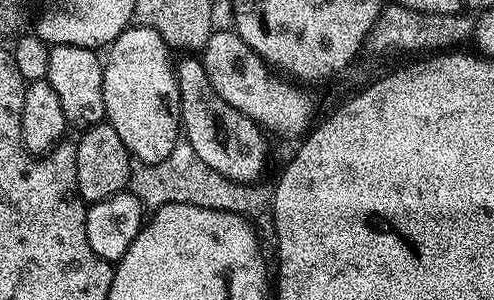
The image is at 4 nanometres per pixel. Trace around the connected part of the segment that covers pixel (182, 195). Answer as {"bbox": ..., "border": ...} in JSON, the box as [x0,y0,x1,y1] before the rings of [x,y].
{"bbox":[130,143,277,250],"border":[[[180,143],[161,163],[131,166],[130,192],[148,210],[154,211],[162,205],[196,205],[202,209],[215,209],[219,213],[238,213],[240,217],[250,219],[261,230],[261,241],[268,250],[277,247],[277,231],[271,210],[271,193],[262,189],[259,183],[230,181],[225,175],[213,171],[193,151],[193,147]]]}

